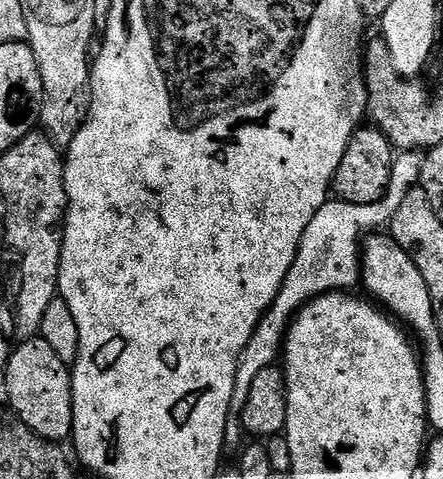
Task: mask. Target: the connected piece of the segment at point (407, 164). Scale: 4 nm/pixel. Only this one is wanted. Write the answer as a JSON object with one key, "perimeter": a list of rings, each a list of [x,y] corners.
{"perimeter":[[[399,151],[394,157],[392,178],[385,196],[381,196],[371,204],[353,204],[337,198],[326,201],[320,210],[308,222],[308,230],[304,230],[304,238],[300,238],[300,246],[296,254],[296,262],[288,270],[288,278],[280,286],[280,294],[272,302],[272,306],[260,318],[252,338],[248,338],[248,346],[244,346],[244,354],[240,354],[240,362],[236,366],[236,386],[232,390],[232,406],[228,410],[228,422],[224,442],[227,453],[237,453],[247,439],[242,429],[244,402],[248,402],[248,390],[252,390],[252,381],[260,374],[260,370],[275,367],[274,360],[283,355],[286,342],[286,331],[309,300],[323,296],[329,292],[350,292],[359,287],[362,275],[362,249],[364,238],[377,233],[381,226],[389,225],[390,219],[400,210],[400,202],[413,188],[419,187],[422,178],[422,152]]]}

